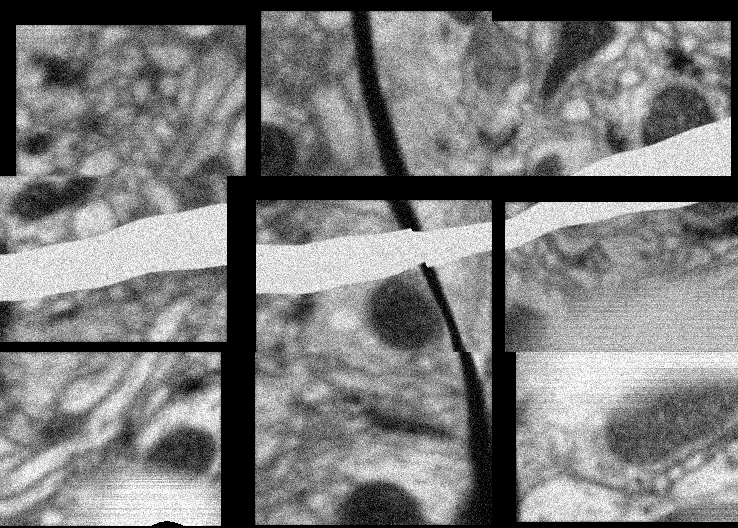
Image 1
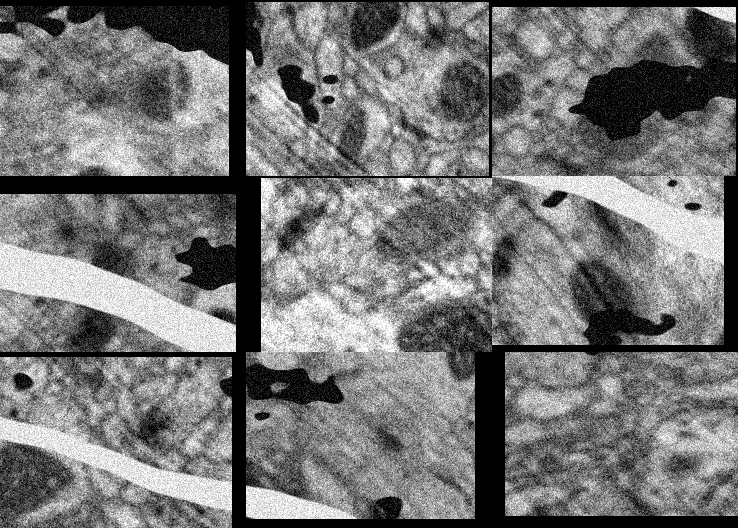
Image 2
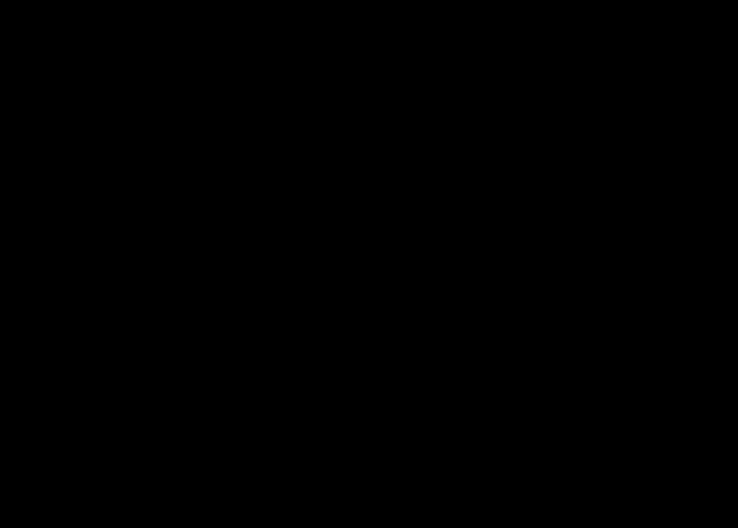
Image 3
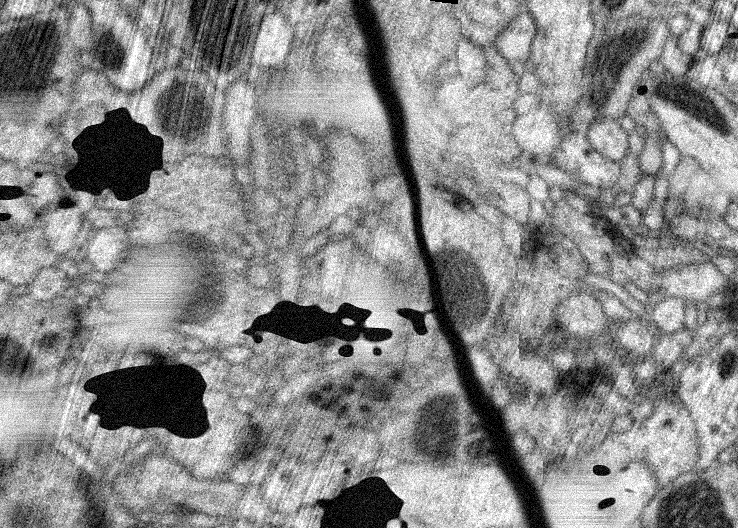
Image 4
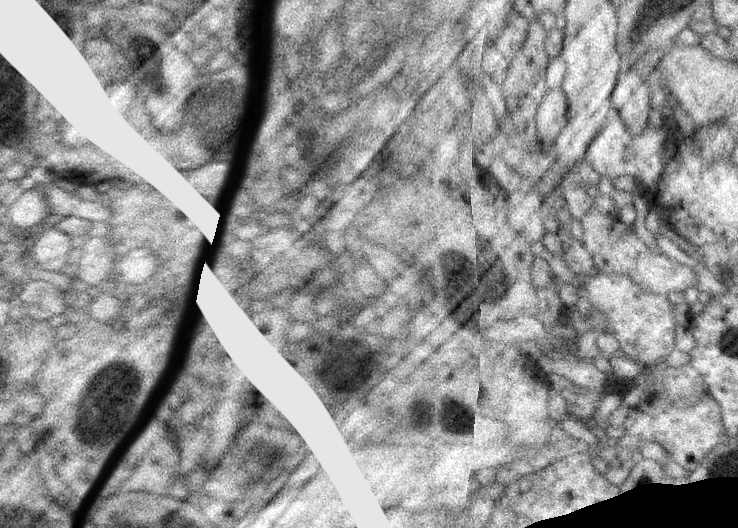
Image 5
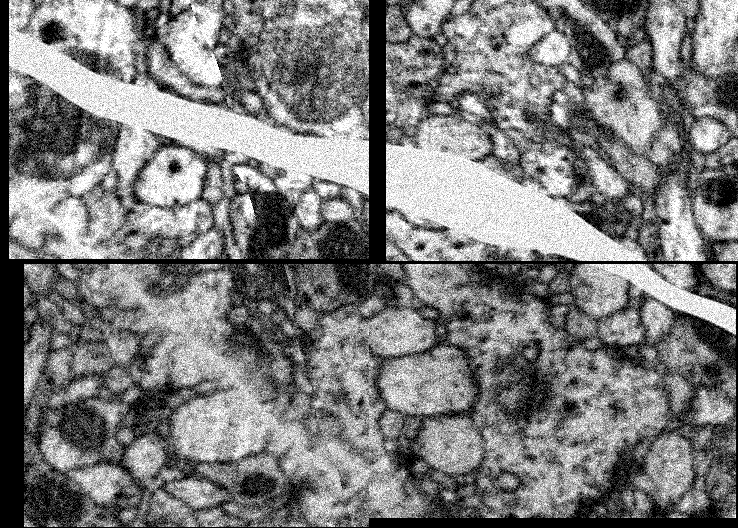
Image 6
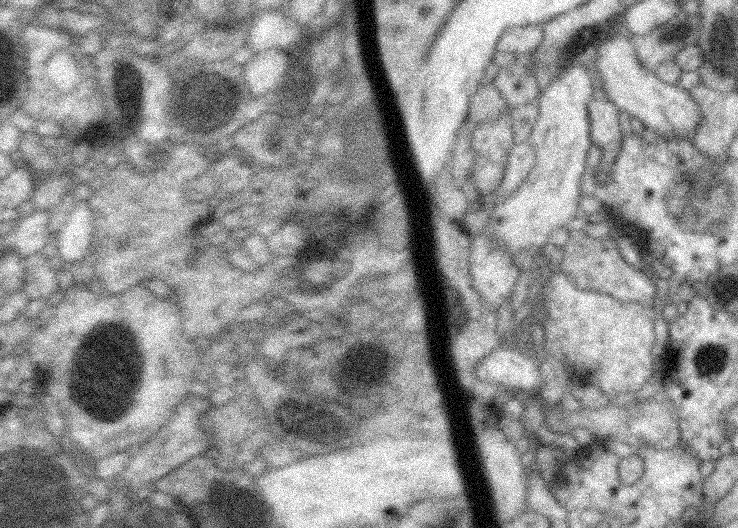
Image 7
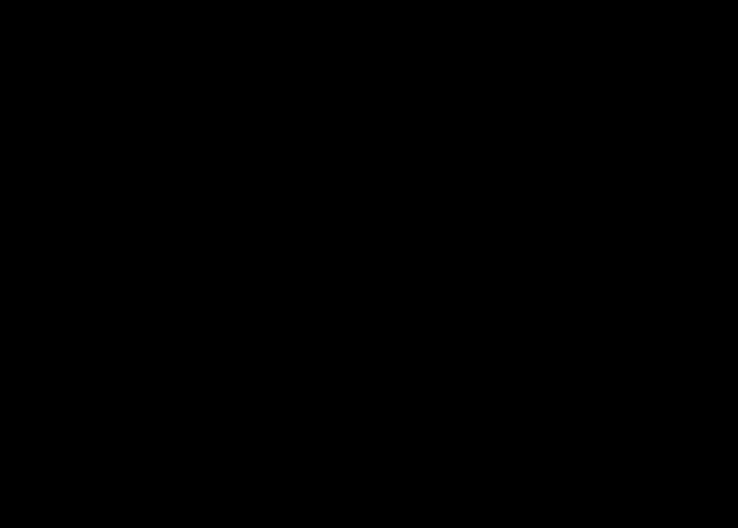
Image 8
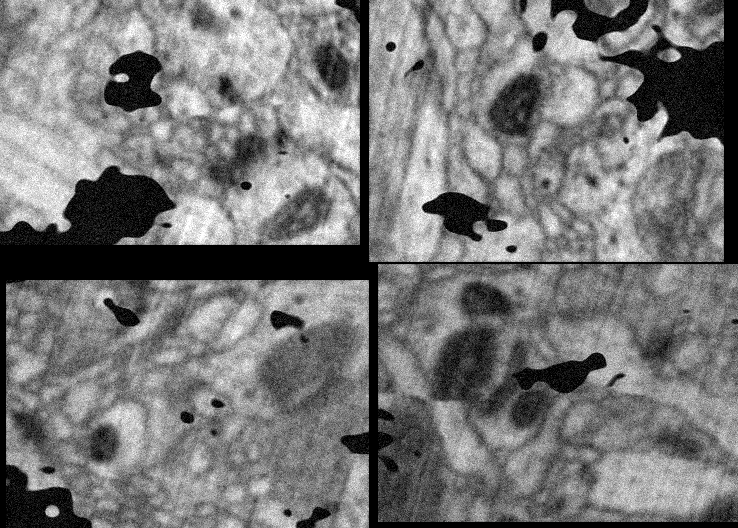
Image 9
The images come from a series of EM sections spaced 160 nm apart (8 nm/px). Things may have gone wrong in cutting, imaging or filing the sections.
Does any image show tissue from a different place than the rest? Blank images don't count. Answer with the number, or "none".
6

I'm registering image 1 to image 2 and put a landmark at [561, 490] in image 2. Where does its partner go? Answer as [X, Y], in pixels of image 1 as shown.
[71, 507]

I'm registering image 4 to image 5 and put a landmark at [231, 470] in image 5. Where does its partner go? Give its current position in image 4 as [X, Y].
[282, 451]

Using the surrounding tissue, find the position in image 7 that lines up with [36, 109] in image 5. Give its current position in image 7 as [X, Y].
[41, 70]

